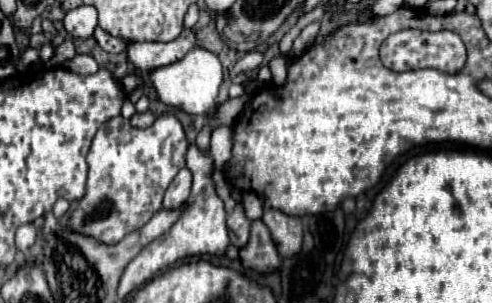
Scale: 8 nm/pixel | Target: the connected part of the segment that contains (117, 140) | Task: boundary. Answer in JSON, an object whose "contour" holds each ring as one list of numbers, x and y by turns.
{"contour":[[161,113,147,129,133,127,121,115,103,123,87,153,87,191,69,217,69,229,107,245,115,245,127,233,139,229,161,209,165,189,175,171,185,165,187,145,185,129,173,113]]}

